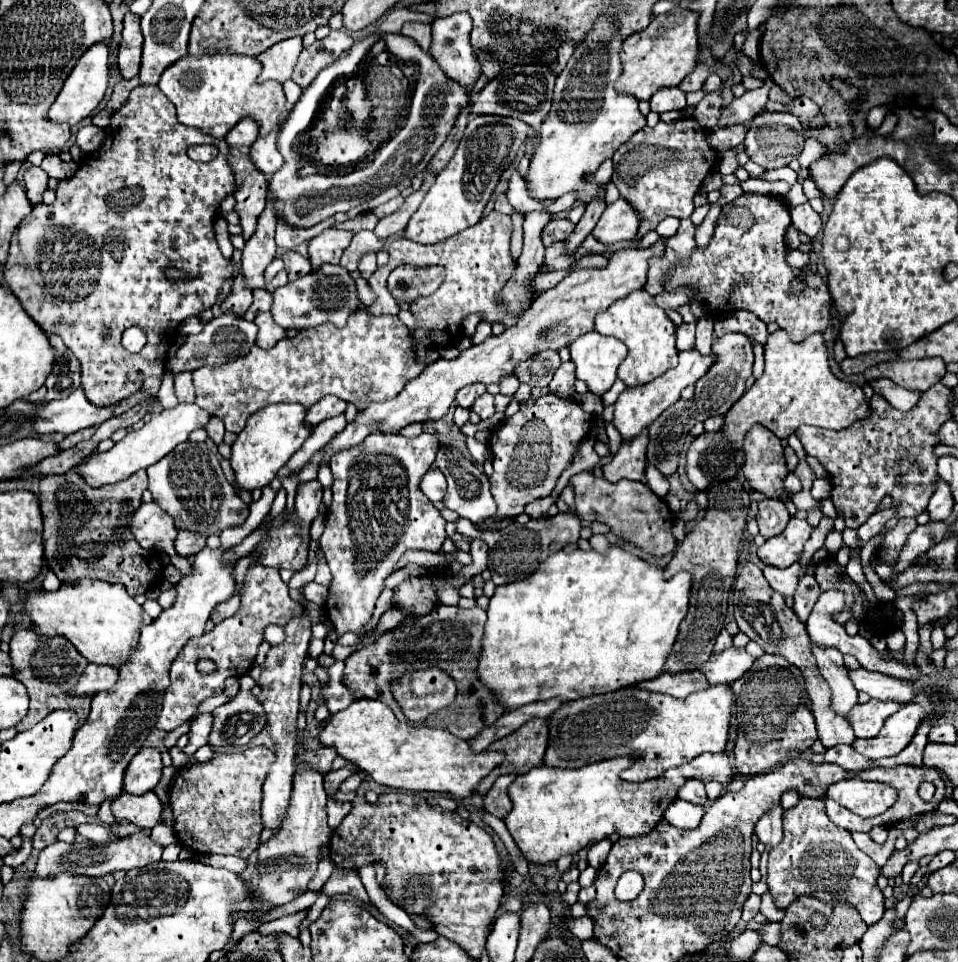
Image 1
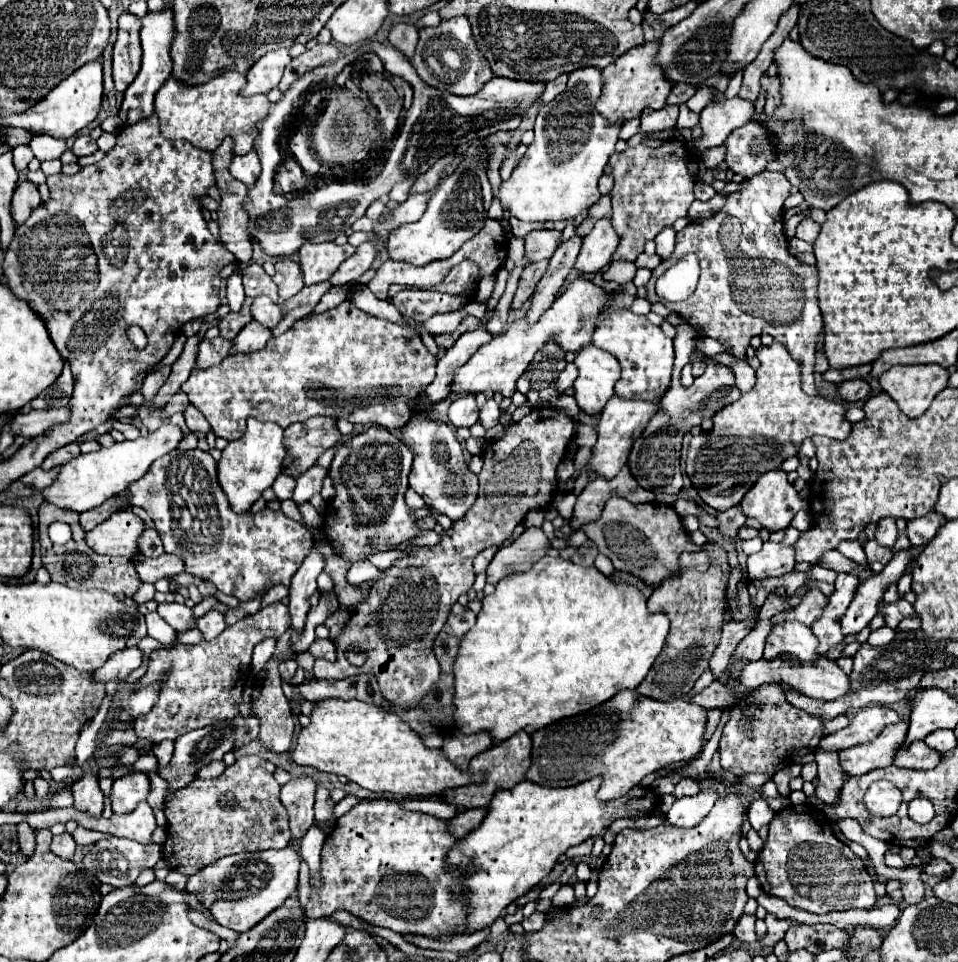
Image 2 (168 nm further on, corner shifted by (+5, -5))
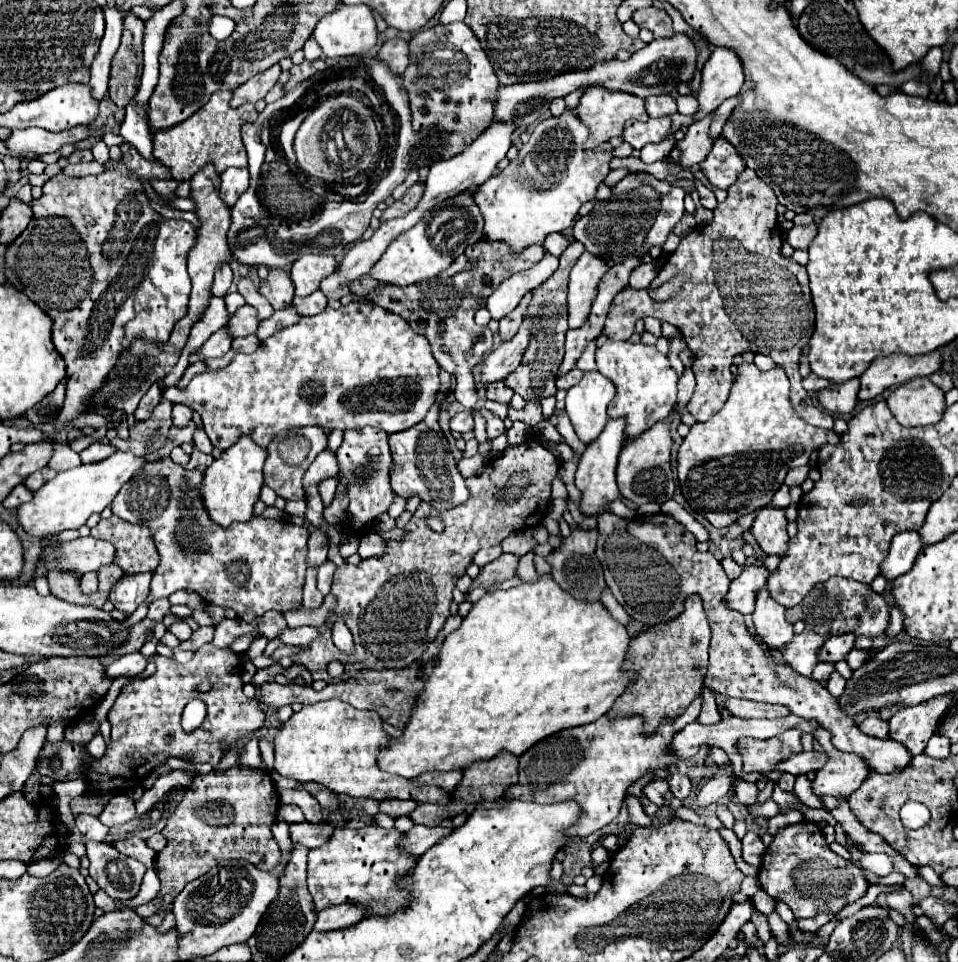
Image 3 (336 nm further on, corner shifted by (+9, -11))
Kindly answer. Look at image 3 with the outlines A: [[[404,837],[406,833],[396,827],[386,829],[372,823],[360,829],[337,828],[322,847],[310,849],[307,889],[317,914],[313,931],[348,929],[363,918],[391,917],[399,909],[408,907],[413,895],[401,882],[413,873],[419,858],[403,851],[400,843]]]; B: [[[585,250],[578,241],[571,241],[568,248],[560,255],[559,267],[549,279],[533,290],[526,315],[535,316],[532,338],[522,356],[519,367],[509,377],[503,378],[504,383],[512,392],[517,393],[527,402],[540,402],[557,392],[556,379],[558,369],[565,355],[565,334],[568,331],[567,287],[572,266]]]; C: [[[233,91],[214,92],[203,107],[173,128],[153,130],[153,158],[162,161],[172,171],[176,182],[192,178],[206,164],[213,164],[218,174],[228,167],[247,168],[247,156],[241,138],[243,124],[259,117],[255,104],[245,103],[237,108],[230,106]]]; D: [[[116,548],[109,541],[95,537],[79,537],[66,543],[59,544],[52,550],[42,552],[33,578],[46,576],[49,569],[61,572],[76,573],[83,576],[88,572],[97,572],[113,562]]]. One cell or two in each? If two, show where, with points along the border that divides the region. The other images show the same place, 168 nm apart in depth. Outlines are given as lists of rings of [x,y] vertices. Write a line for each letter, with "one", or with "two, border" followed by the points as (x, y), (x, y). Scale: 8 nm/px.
A: two, border (316, 913), (329, 906), (347, 903), (357, 904), (361, 908), (364, 917)
B: one
C: one
D: one

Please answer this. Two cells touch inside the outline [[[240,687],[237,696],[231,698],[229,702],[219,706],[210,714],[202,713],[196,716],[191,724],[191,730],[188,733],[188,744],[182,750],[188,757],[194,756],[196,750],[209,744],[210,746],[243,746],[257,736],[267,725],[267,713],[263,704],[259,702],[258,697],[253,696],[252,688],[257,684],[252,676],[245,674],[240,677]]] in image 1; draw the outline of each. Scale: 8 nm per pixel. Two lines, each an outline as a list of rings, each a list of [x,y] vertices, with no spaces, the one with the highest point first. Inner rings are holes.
[[[245,674],[240,677],[240,687],[237,696],[231,698],[229,702],[219,706],[214,712],[213,729],[209,736],[208,744],[210,746],[226,746],[230,744],[234,746],[243,746],[257,736],[267,725],[267,713],[265,712],[263,704],[259,702],[258,697],[253,696],[252,688],[257,684],[254,682],[252,676]]]
[[[202,713],[196,716],[191,724],[191,730],[188,733],[188,744],[182,750],[188,757],[194,756],[196,750],[205,746],[209,742],[211,729],[213,729],[214,717],[213,714]]]

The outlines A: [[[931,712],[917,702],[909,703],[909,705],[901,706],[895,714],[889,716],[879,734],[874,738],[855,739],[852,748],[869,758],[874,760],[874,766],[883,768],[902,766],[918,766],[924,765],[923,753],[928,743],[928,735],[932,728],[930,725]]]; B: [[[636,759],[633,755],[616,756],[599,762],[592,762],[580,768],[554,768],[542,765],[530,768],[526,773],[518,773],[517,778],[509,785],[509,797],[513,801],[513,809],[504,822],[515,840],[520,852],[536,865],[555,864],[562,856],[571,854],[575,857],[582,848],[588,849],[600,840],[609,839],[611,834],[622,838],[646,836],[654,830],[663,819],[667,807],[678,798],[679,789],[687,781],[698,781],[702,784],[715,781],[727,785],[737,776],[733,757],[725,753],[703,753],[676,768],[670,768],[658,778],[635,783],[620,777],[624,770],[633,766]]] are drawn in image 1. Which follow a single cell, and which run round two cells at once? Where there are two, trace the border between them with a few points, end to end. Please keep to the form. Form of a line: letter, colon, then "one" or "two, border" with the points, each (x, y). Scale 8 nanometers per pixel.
A: two, border (930, 720), (925, 720), (916, 729), (909, 743), (901, 751), (874, 761)
B: one

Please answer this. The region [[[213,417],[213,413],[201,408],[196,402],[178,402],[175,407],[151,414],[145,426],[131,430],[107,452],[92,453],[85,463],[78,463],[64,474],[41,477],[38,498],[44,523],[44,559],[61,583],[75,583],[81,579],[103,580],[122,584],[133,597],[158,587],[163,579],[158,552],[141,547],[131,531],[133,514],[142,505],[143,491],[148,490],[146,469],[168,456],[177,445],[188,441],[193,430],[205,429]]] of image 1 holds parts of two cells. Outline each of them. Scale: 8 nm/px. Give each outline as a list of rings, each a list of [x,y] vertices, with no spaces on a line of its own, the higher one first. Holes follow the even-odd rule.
[[[178,402],[175,407],[151,414],[150,420],[144,424],[145,426],[139,430],[131,430],[107,452],[92,453],[85,463],[78,463],[76,469],[85,482],[92,487],[121,482],[121,480],[131,477],[134,472],[148,469],[149,466],[159,462],[161,458],[168,456],[177,445],[188,441],[188,436],[193,430],[205,429],[213,417],[213,413],[201,408],[201,405],[197,405],[196,402]]]
[[[73,467],[64,474],[42,476],[39,490],[38,498],[44,523],[44,559],[61,583],[75,583],[81,579],[103,580],[122,584],[133,597],[158,587],[163,579],[158,552],[141,547],[131,531],[133,514],[142,505],[143,491],[148,490],[146,469],[134,472],[131,477],[115,484],[92,487],[81,477],[78,469]]]

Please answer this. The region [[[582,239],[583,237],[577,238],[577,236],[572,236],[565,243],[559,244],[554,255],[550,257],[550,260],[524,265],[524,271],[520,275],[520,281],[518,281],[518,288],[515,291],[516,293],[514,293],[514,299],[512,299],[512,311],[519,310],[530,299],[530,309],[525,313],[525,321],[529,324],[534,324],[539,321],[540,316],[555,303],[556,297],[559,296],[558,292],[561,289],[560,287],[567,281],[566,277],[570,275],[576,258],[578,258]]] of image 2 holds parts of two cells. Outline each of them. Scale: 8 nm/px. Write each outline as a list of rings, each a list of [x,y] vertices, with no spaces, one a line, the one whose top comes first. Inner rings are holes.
[[[572,236],[565,243],[559,244],[550,257],[548,268],[540,278],[530,299],[530,309],[525,313],[525,321],[534,324],[540,316],[555,303],[560,287],[564,285],[578,258],[583,237]]]
[[[543,260],[524,265],[524,271],[520,275],[520,281],[518,281],[518,288],[515,291],[516,293],[514,293],[514,299],[512,299],[512,311],[519,310],[526,301],[532,298],[533,291],[536,289],[540,278],[544,276],[548,264],[549,260]]]

